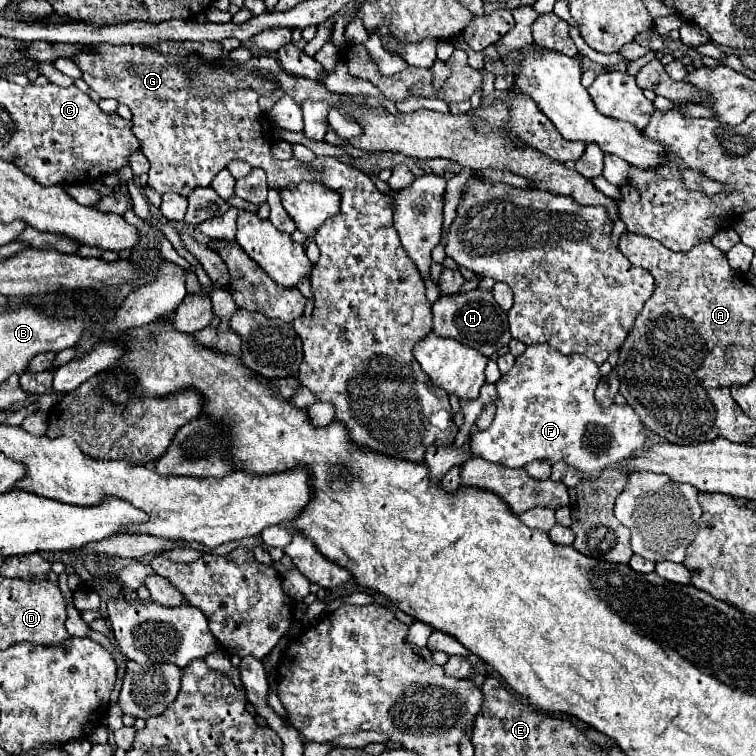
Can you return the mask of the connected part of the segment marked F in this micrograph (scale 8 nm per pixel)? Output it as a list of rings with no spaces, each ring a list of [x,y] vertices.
[[[530,345],[520,357],[516,357],[514,367],[496,381],[496,417],[486,431],[478,431],[470,437],[470,447],[474,457],[482,457],[490,463],[520,469],[530,461],[564,461],[582,473],[582,479],[596,479],[600,473],[614,465],[630,459],[646,447],[646,427],[640,423],[636,411],[626,405],[612,403],[604,407],[596,401],[594,389],[600,381],[598,365],[584,355],[562,355],[548,345]]]

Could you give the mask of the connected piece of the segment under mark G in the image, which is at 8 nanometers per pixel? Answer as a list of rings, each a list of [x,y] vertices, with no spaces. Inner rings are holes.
[[[162,41],[156,45],[94,45],[96,55],[80,53],[76,65],[82,69],[82,79],[102,99],[116,99],[132,111],[132,133],[140,141],[140,151],[150,161],[148,187],[164,195],[164,191],[176,191],[190,195],[196,187],[208,187],[212,179],[230,161],[242,159],[252,167],[260,167],[268,175],[268,185],[282,191],[288,185],[302,181],[322,183],[320,173],[298,161],[278,161],[270,147],[270,119],[258,107],[258,95],[252,89],[236,91],[224,97],[192,97],[188,75],[178,69],[178,59],[196,51],[204,61],[218,61],[230,57],[244,63],[252,57],[248,47],[238,47],[224,53],[220,43],[194,43],[194,41]]]

